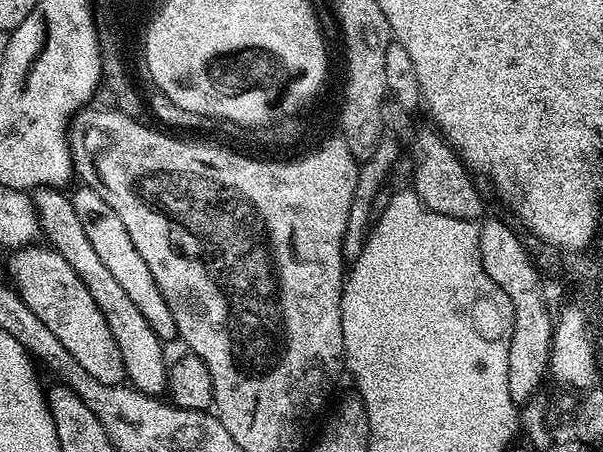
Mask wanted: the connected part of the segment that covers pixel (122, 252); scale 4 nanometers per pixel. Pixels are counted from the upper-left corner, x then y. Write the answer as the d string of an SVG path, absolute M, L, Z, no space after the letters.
M85 185L78 187L71 194L72 203L80 217L84 232L101 258L102 264L114 274L114 280L126 291L126 296L133 301L134 307L138 307L138 311L142 311L146 323L150 323L150 327L159 335L161 341L171 342L171 337L177 336L176 320L154 275L150 275L150 267L146 267L146 259L139 255L138 249L134 247L134 241L130 238L126 225L96 191Z

